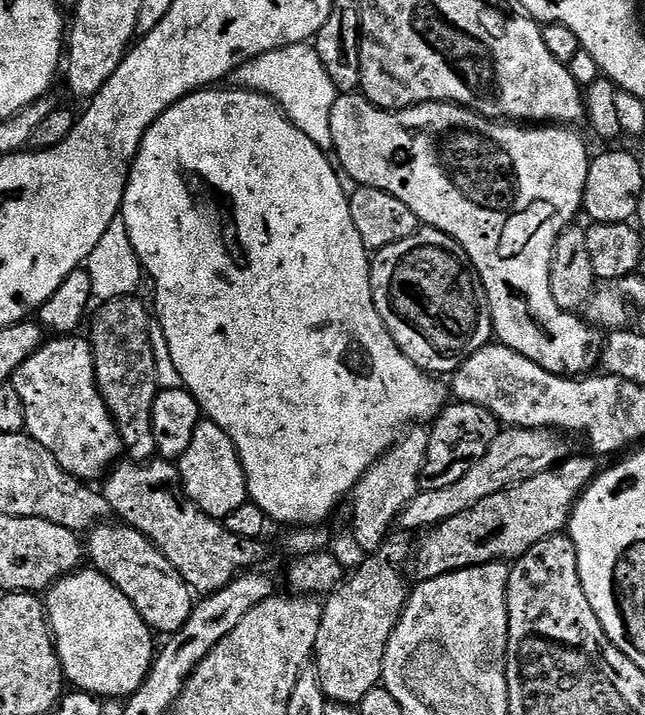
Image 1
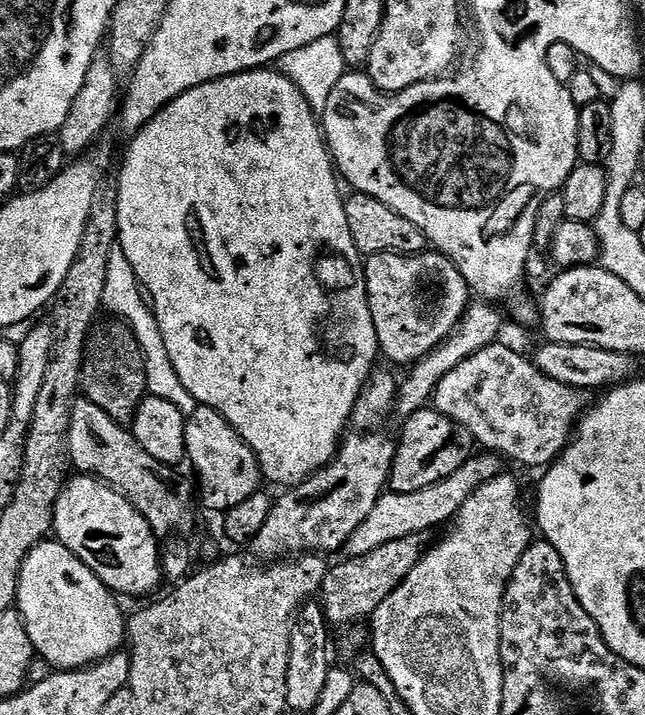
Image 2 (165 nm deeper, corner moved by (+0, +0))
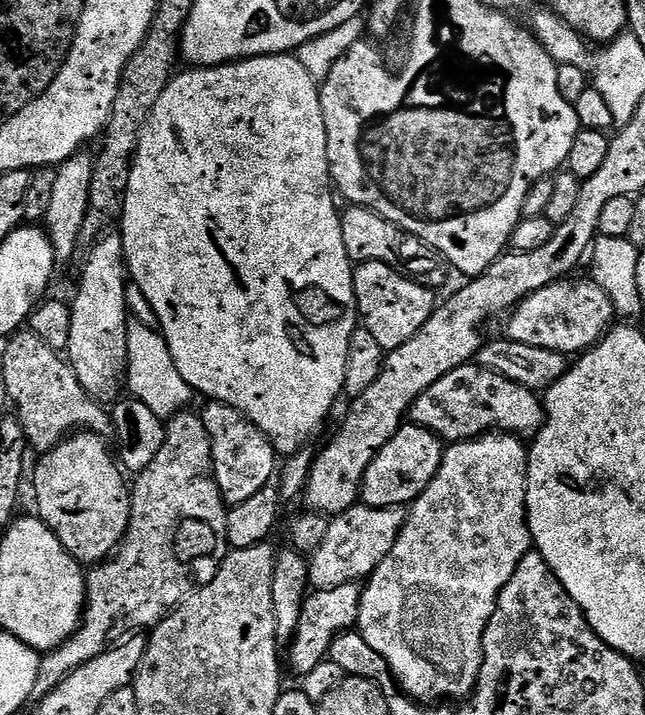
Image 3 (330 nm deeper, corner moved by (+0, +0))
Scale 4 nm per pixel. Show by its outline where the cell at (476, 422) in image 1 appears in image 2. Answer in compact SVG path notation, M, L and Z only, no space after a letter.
M435 407L411 413L405 420L408 421L398 435L396 457L392 463L391 491L410 494L414 490L426 490L426 486L434 486L434 482L450 478L450 474L454 474L454 470L463 466L477 451L478 445L470 430L466 430L466 426L458 426L458 422L446 418Z

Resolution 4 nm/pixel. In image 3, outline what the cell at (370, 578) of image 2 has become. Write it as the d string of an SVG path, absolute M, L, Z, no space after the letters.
M353 582L346 586L334 586L330 590L321 588L309 591L304 598L302 618L298 618L296 636L292 643L287 645L286 660L292 663L292 668L297 672L297 677L302 678L314 670L323 660L328 659L328 651L343 632L351 632L360 623L360 599L364 593L359 583Z

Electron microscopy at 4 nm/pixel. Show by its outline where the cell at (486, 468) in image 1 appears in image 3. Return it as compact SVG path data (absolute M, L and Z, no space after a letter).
M360 502L356 507L341 512L329 523L322 546L311 553L308 579L313 589L330 590L334 586L346 586L353 582L367 581L372 571L394 550L394 542L404 529L406 512L398 508L369 508Z

